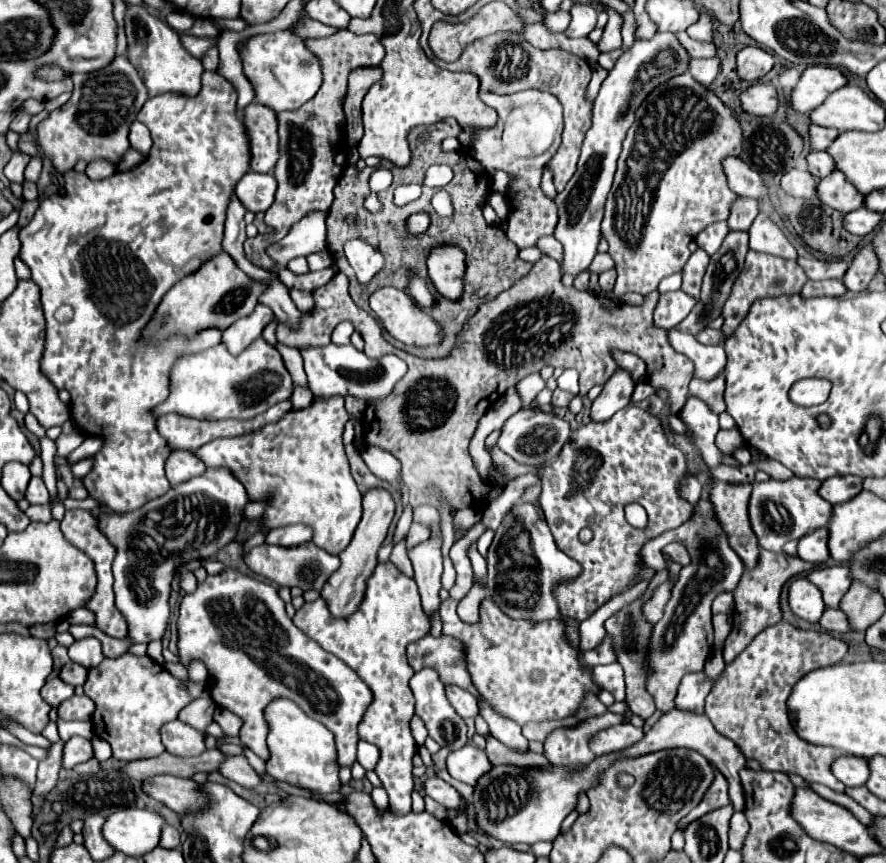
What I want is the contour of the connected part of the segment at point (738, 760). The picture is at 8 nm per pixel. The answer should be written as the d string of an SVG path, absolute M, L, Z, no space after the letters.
M671 709L669 713L661 715L661 719L645 733L645 737L639 743L635 743L633 747L625 749L619 755L621 757L637 757L637 755L659 751L659 749L675 749L675 747L693 749L693 751L699 751L703 757L707 757L711 761L711 765L715 769L719 769L725 775L725 779L729 781L729 797L731 797L731 805L735 807L735 811L745 809L743 787L741 787L741 779L739 779L739 771L745 767L745 757L741 755L741 751L735 747L733 741L729 741L727 737L723 737L721 733L715 731L715 727L707 715L691 715L689 711Z

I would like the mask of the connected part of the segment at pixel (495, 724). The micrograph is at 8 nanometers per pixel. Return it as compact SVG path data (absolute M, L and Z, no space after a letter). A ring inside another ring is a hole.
M483 703L483 711L481 711L483 719L489 725L489 731L493 737L501 739L501 743L505 747L511 747L513 751L527 751L529 749L529 741L521 735L521 727L501 715L497 715L487 703Z

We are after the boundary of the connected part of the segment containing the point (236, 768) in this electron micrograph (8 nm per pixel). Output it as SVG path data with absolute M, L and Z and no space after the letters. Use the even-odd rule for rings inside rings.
M227 757L227 761L219 767L221 775L227 779L237 781L243 787L259 787L263 783L261 775L249 765L249 761L245 757Z

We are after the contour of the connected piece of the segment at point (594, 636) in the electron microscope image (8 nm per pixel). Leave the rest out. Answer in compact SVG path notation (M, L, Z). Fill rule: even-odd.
M637 583L633 585L631 589L623 591L621 595L615 595L613 599L609 599L605 605L601 605L589 619L585 619L581 625L579 625L579 635L581 635L581 643L579 643L579 649L581 651L587 651L591 647L595 647L595 643L599 643L599 639L603 639L605 635L605 629L603 629L603 623L607 617L611 617L615 611L623 609L625 605L633 603L635 599L639 599L647 589L647 583Z

